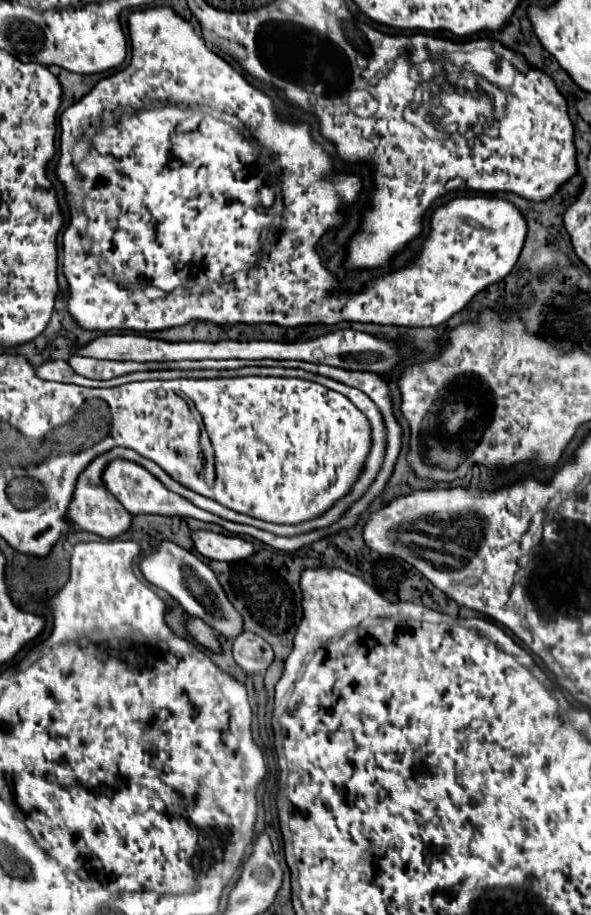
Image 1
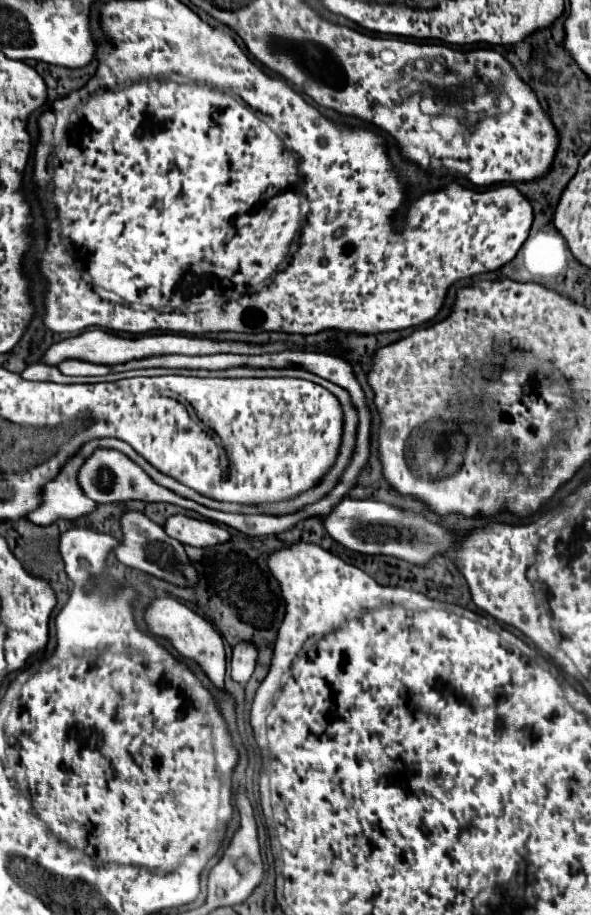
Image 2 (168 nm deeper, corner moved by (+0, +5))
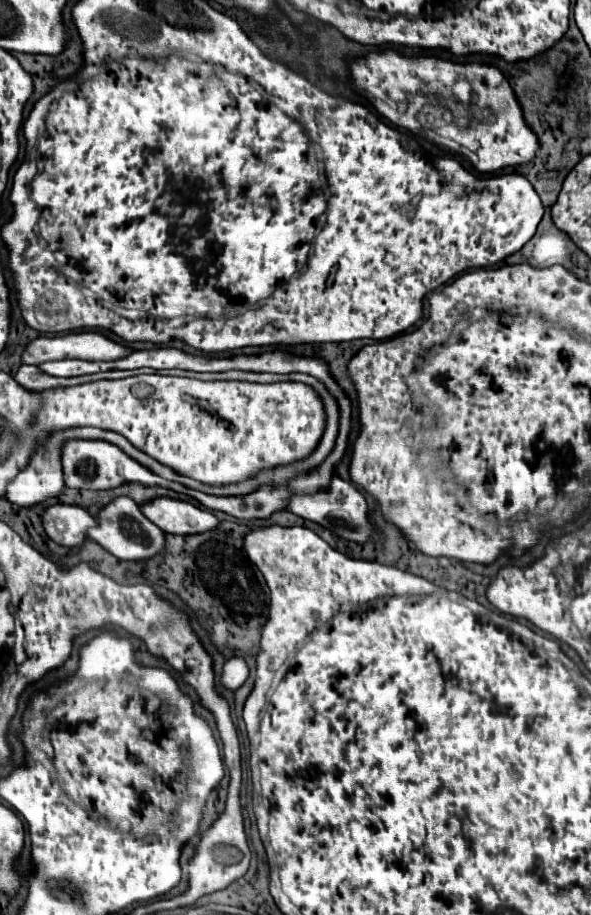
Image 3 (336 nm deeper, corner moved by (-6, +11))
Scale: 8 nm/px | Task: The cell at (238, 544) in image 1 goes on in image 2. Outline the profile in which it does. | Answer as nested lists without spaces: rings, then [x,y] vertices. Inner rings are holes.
[[[173,515],[171,519],[167,519],[163,529],[169,537],[191,547],[215,547],[215,543],[227,543],[227,539],[231,539],[231,533],[225,527],[191,519],[187,515]]]

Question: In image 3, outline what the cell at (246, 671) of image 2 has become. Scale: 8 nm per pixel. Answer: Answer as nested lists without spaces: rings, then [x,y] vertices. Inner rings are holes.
[[[233,657],[233,659],[225,661],[225,665],[223,665],[221,685],[225,689],[229,689],[229,691],[235,691],[235,689],[239,689],[245,683],[247,675],[249,675],[247,663],[241,657]]]

